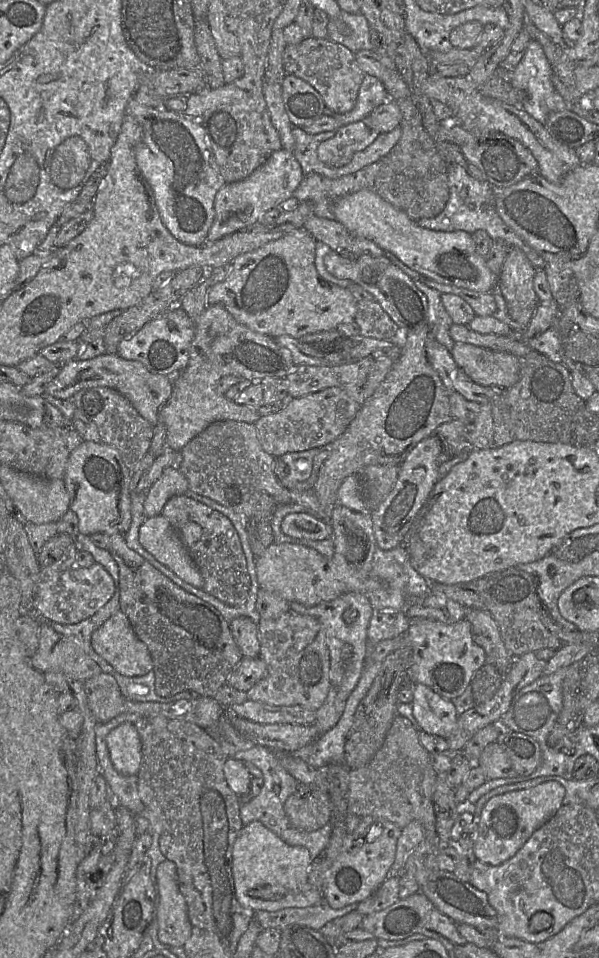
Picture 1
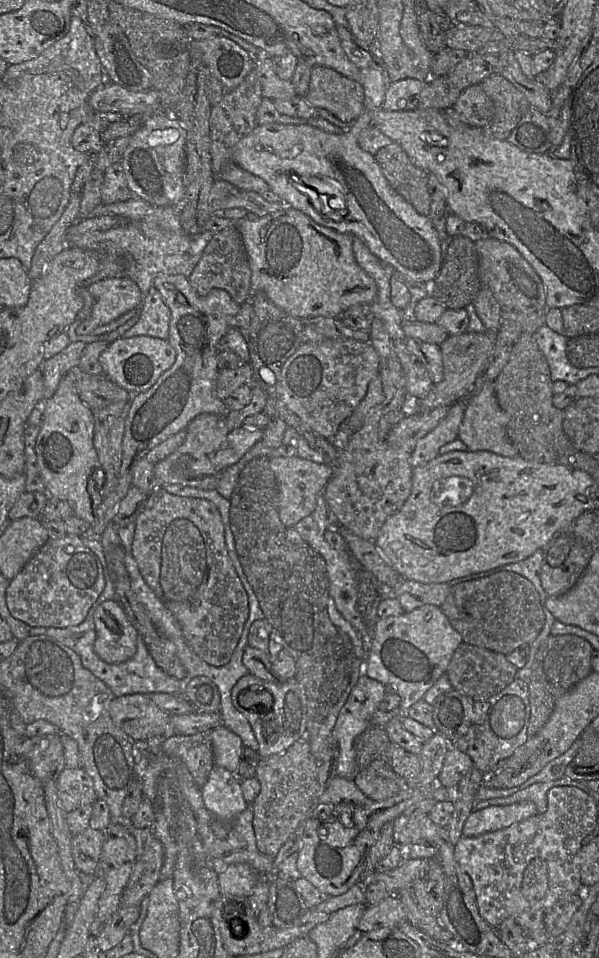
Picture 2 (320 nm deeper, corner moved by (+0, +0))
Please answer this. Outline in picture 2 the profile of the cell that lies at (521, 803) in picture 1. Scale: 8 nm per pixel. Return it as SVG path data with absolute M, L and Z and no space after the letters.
M531 801L489 806L471 812L464 826L463 835L471 837L507 828L536 814L537 807Z

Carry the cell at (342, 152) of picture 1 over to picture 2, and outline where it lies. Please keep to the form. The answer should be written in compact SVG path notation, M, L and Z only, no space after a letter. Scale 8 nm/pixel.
M408 78L389 83L382 108L389 111L417 110L420 94L427 82Z

